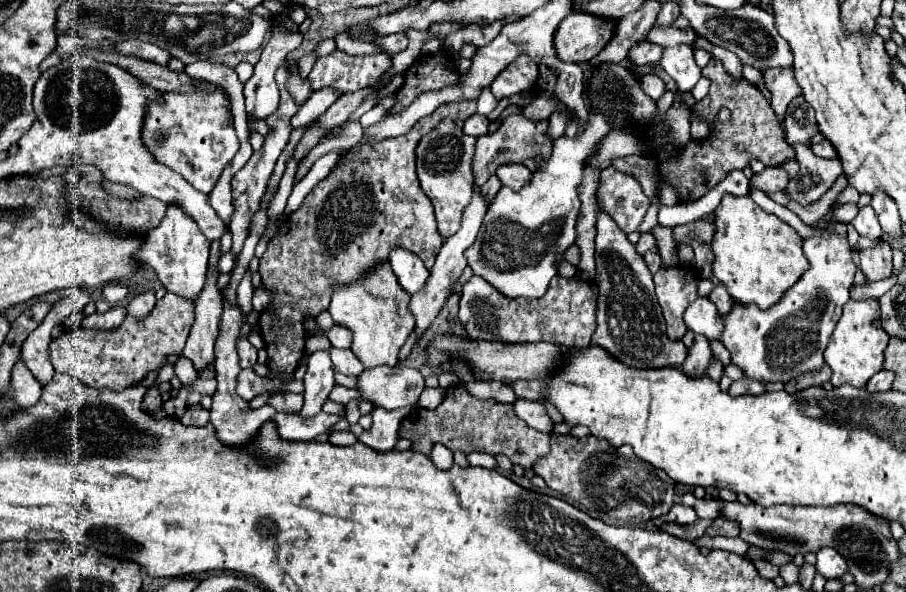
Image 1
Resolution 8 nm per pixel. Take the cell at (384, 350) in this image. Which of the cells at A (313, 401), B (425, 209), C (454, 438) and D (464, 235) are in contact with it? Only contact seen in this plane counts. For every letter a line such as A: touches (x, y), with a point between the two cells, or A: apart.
A: apart
B: touches (353, 280)
C: apart
D: touches (410, 312)

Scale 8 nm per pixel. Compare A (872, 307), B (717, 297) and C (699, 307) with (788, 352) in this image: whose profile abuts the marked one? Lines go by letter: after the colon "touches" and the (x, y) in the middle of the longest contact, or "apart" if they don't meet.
A: touches (832, 331)
B: touches (729, 310)
C: touches (722, 325)

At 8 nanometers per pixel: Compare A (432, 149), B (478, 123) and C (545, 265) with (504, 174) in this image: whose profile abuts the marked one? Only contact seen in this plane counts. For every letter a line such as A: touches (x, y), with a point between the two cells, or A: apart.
A: apart
B: apart
C: touches (521, 188)

